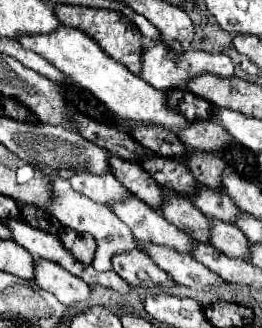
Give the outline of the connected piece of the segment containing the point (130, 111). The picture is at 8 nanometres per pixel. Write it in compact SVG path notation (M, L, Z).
M60 26L52 34L20 34L16 38L26 50L32 50L46 58L50 64L54 64L62 74L66 74L70 80L80 84L84 90L88 90L94 98L98 98L112 114L126 120L130 126L136 124L158 124L172 132L188 126L188 120L178 112L166 106L166 92L152 88L146 84L140 76L134 76L128 68L112 60L94 38L84 34L78 28Z

